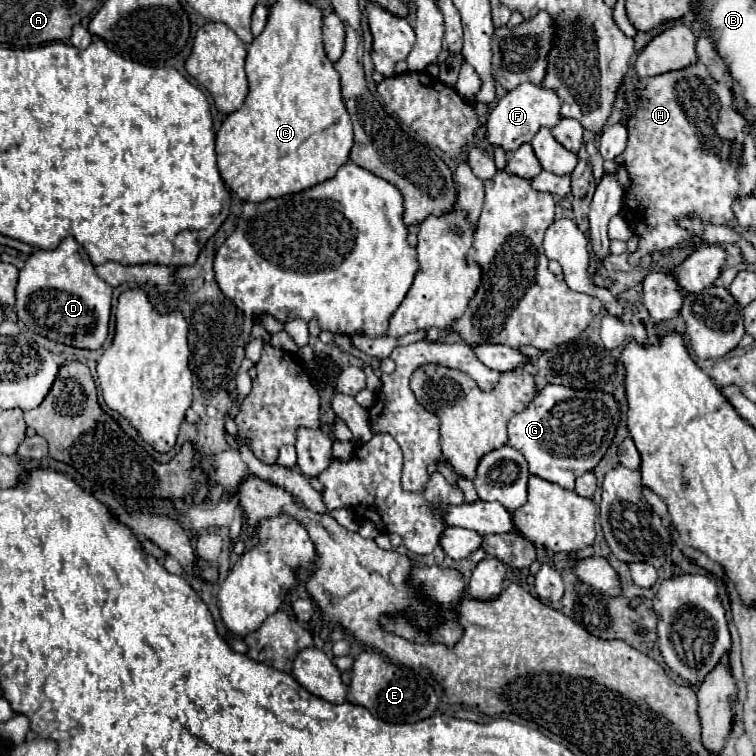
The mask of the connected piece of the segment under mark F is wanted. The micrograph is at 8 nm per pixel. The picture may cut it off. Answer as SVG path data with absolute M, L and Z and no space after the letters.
M521 84L515 90L505 92L497 100L497 106L491 110L491 114L487 118L485 140L491 146L501 146L505 152L513 152L521 144L531 142L531 138L539 132L539 128L557 126L561 120L559 110L561 110L561 102L553 90L545 90L535 84Z

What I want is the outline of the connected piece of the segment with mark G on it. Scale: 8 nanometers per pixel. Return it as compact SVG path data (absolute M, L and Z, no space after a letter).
M549 384L537 392L527 410L509 422L509 446L515 446L527 460L529 472L561 488L573 490L575 480L593 470L605 456L621 420L619 404L611 394L595 390L571 390Z

